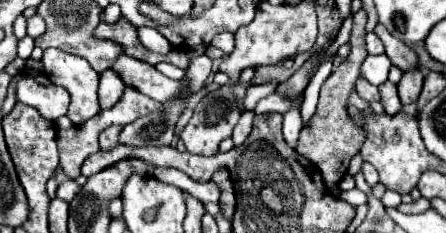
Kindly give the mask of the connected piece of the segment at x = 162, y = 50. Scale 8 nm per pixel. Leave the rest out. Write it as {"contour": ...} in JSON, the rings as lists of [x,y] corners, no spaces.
{"contour":[[[139,27],[139,39],[141,43],[153,51],[153,53],[159,53],[159,55],[167,55],[171,51],[171,45],[169,41],[153,27]]]}

